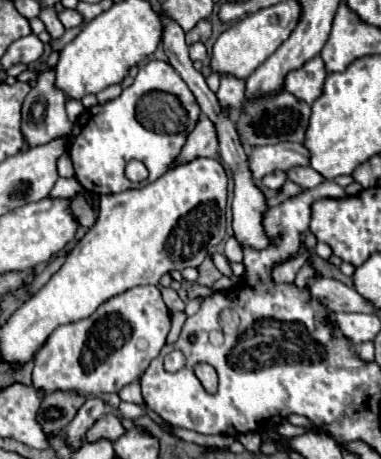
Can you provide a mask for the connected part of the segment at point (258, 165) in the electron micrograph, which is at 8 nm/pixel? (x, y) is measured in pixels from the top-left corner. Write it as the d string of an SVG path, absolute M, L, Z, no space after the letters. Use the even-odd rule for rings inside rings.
M279 142L271 146L253 148L249 160L251 160L253 178L261 180L265 174L275 170L291 170L293 166L307 166L309 150L305 150L305 144Z

